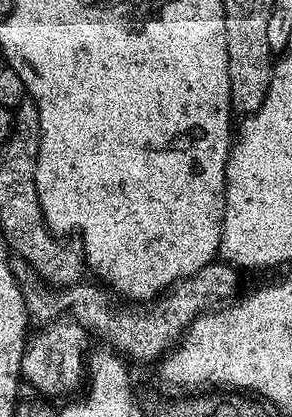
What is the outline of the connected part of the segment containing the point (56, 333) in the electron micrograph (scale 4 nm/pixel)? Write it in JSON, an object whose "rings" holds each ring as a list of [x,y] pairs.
{"rings":[[[54,321],[41,331],[37,336],[28,340],[21,373],[24,382],[29,382],[34,387],[34,392],[45,397],[53,395],[69,395],[77,386],[84,384],[87,379],[87,354],[85,350],[91,342],[90,336],[79,324],[72,321]]]}

